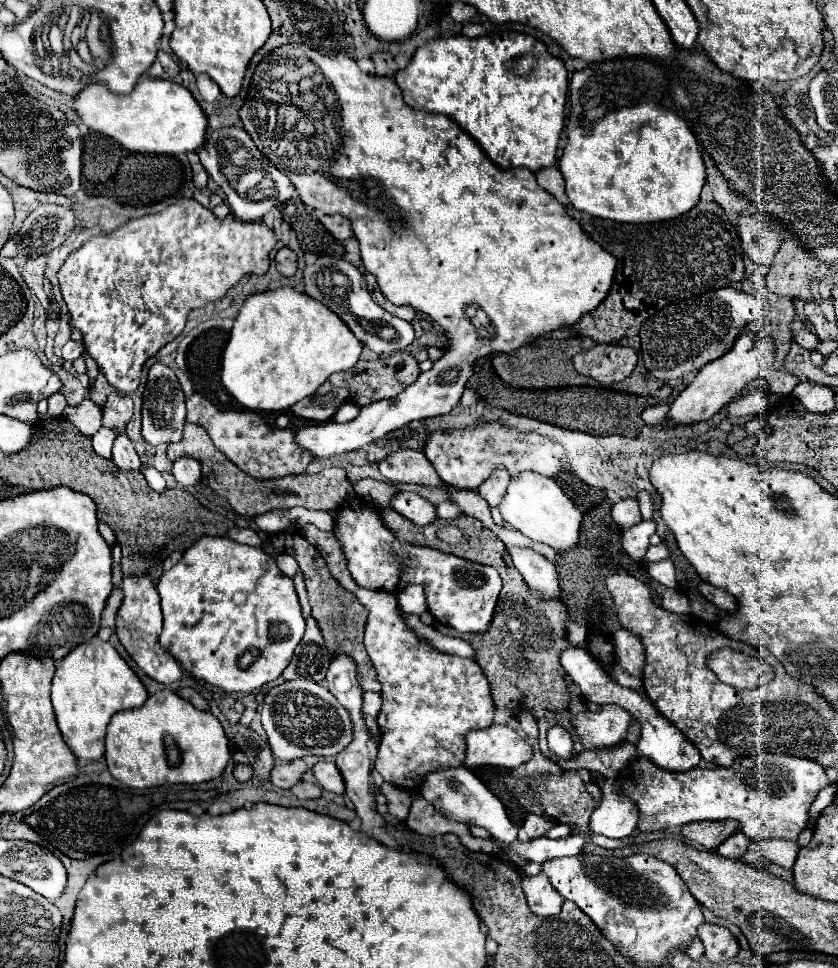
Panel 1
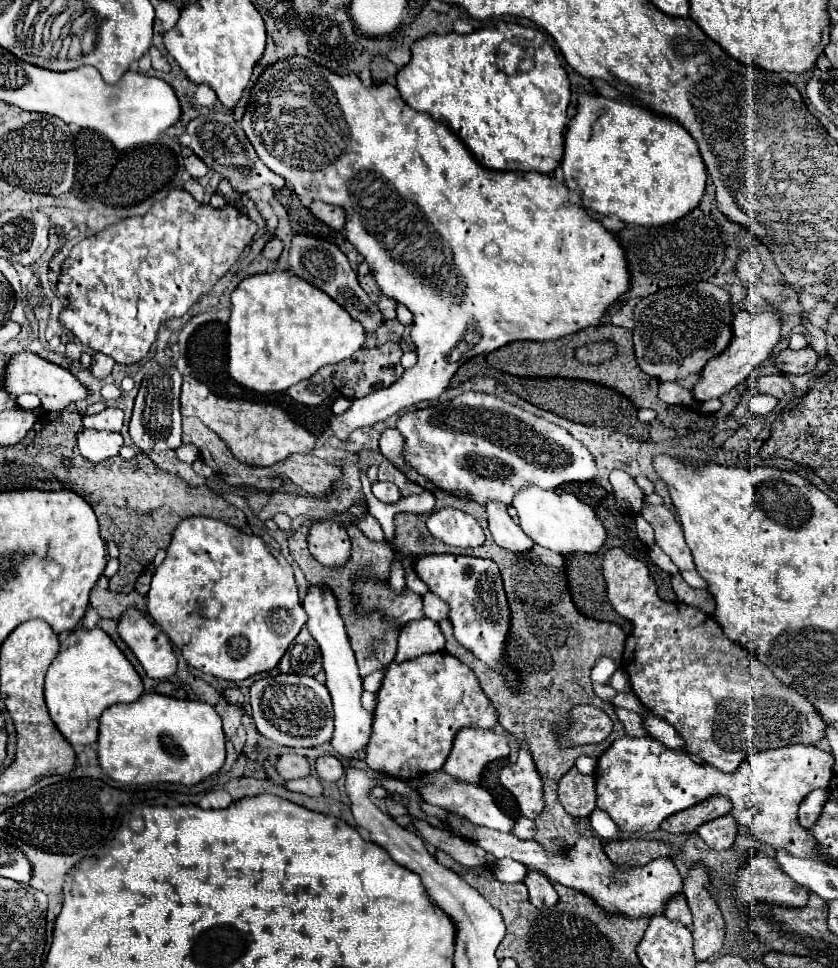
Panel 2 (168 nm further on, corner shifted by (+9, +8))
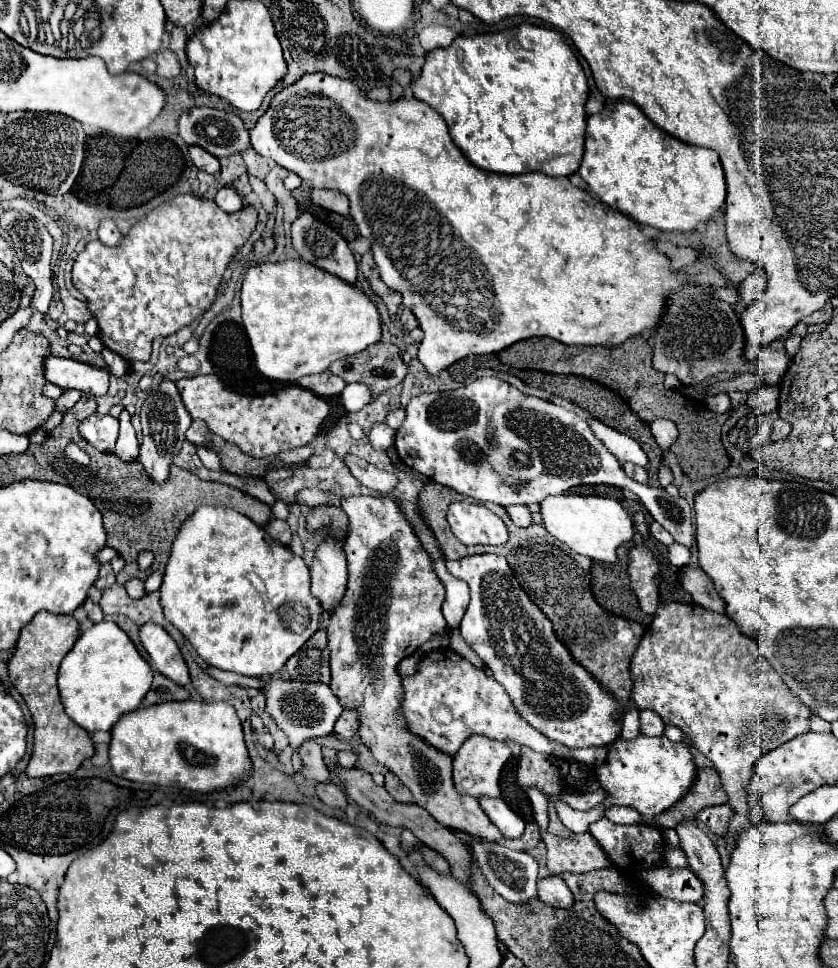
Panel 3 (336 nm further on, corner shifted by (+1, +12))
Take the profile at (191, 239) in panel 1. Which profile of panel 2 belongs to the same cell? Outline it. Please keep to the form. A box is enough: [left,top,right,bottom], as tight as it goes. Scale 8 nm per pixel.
[58,188,256,366]

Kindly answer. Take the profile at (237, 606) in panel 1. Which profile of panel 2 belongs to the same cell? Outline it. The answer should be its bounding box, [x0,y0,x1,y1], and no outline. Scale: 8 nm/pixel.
[148,516,306,682]

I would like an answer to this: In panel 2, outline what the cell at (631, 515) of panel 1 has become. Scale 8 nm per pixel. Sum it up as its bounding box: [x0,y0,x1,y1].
[610,470,644,512]

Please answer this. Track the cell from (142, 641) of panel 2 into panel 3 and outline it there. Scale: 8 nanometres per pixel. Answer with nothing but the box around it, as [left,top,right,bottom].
[140,624,190,686]

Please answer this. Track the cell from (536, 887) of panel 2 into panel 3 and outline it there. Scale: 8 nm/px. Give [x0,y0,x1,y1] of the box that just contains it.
[538,876,574,908]

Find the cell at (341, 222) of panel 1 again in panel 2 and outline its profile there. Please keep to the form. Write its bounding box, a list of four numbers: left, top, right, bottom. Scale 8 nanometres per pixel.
[310,202,344,230]

